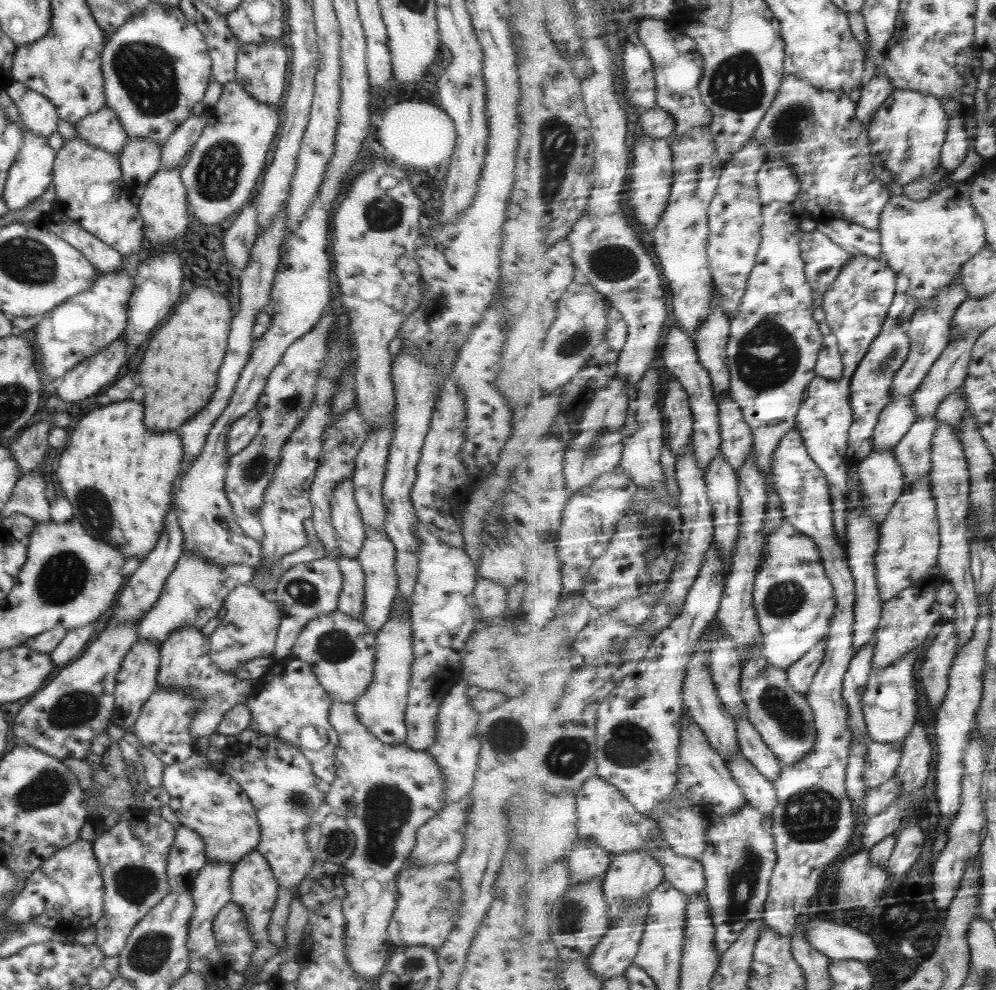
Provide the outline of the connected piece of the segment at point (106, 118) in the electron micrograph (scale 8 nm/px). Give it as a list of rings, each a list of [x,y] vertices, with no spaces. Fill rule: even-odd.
[[[108,106],[80,119],[75,125],[75,130],[80,139],[110,153],[120,154],[129,139],[120,117]]]

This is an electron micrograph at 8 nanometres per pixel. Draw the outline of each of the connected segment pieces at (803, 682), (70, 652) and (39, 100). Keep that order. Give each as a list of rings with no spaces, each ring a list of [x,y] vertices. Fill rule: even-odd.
[[[828,638],[822,640],[822,642],[814,646],[805,657],[802,657],[798,663],[792,665],[792,667],[787,670],[790,683],[799,692],[805,694],[806,697],[809,697],[814,677],[818,674],[820,667],[822,667],[827,657],[829,646],[830,641]]]
[[[96,621],[78,629],[68,631],[64,635],[64,639],[49,653],[50,659],[56,665],[57,670],[71,663],[82,654],[84,648],[86,648],[86,644],[90,642],[94,630],[96,630]]]
[[[15,80],[6,85],[5,91],[18,107],[20,120],[26,125],[26,129],[36,135],[50,138],[57,130],[59,120],[54,103],[43,94]]]

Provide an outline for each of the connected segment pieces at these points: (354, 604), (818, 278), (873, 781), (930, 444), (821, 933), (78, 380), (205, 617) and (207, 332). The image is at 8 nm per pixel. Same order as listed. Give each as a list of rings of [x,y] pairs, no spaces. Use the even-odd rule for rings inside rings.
[[[338,557],[337,563],[342,571],[344,582],[338,596],[338,610],[345,615],[362,621],[364,612],[365,580],[357,558]]]
[[[818,228],[804,235],[801,247],[807,262],[808,281],[823,295],[832,289],[854,258],[852,249],[842,246]]]
[[[872,742],[866,768],[866,786],[868,790],[876,789],[892,780],[897,775],[903,761],[904,743]]]
[[[921,418],[908,432],[904,441],[895,448],[899,462],[907,475],[907,485],[931,475],[933,470],[934,439],[937,438],[941,421],[936,418]]]
[[[810,920],[807,935],[810,943],[831,960],[856,959],[874,962],[882,958],[880,944],[876,944],[870,934],[854,926]]]
[[[124,336],[118,337],[112,343],[106,345],[100,353],[92,355],[92,357],[85,358],[80,363],[76,364],[73,369],[68,370],[62,380],[57,382],[57,394],[60,399],[66,402],[82,403],[79,400],[85,400],[92,395],[99,395],[104,386],[113,384],[117,379],[116,376],[120,374],[120,367],[126,362],[128,351],[128,343]]]
[[[184,551],[176,563],[175,569],[164,581],[160,597],[140,618],[138,639],[146,638],[148,641],[154,641],[160,645],[172,631],[176,631],[176,628],[182,625],[196,625],[202,628],[224,611],[225,598],[233,588],[251,582],[255,569],[246,563],[218,565],[218,563],[208,561],[202,555]]]
[[[194,288],[184,302],[180,302],[174,312],[170,314],[168,322],[160,326],[152,340],[148,342],[148,348],[144,352],[142,364],[138,368],[140,374],[136,374],[136,384],[140,384],[146,390],[144,396],[144,424],[148,430],[176,430],[182,426],[188,418],[192,418],[196,412],[200,412],[208,402],[216,389],[216,372],[222,364],[224,352],[226,352],[226,338],[231,329],[231,320],[234,312],[230,308],[230,301],[223,294],[214,292],[210,288]]]

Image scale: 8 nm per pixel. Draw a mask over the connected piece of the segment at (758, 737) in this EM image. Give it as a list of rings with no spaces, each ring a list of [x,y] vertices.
[[[750,718],[736,720],[739,726],[740,744],[742,753],[749,758],[750,762],[768,776],[768,778],[778,780],[782,778],[784,766],[783,760],[771,749],[764,740],[763,734],[756,728],[755,723]]]

